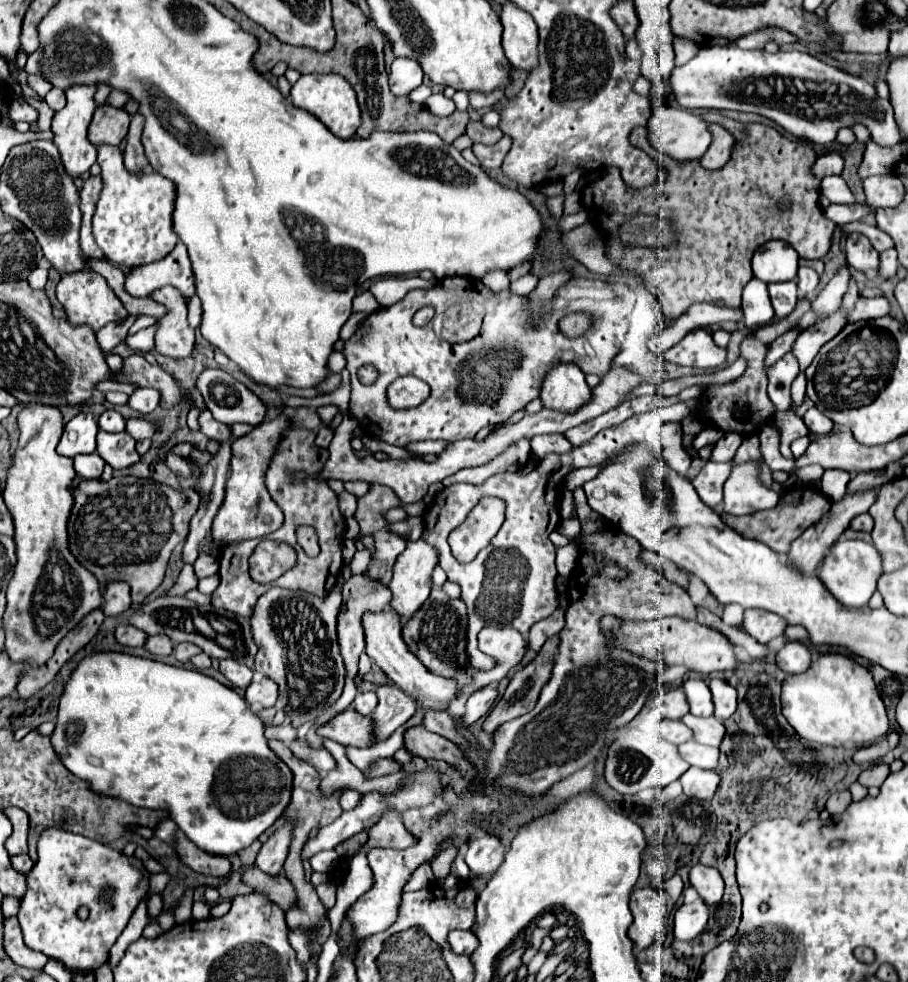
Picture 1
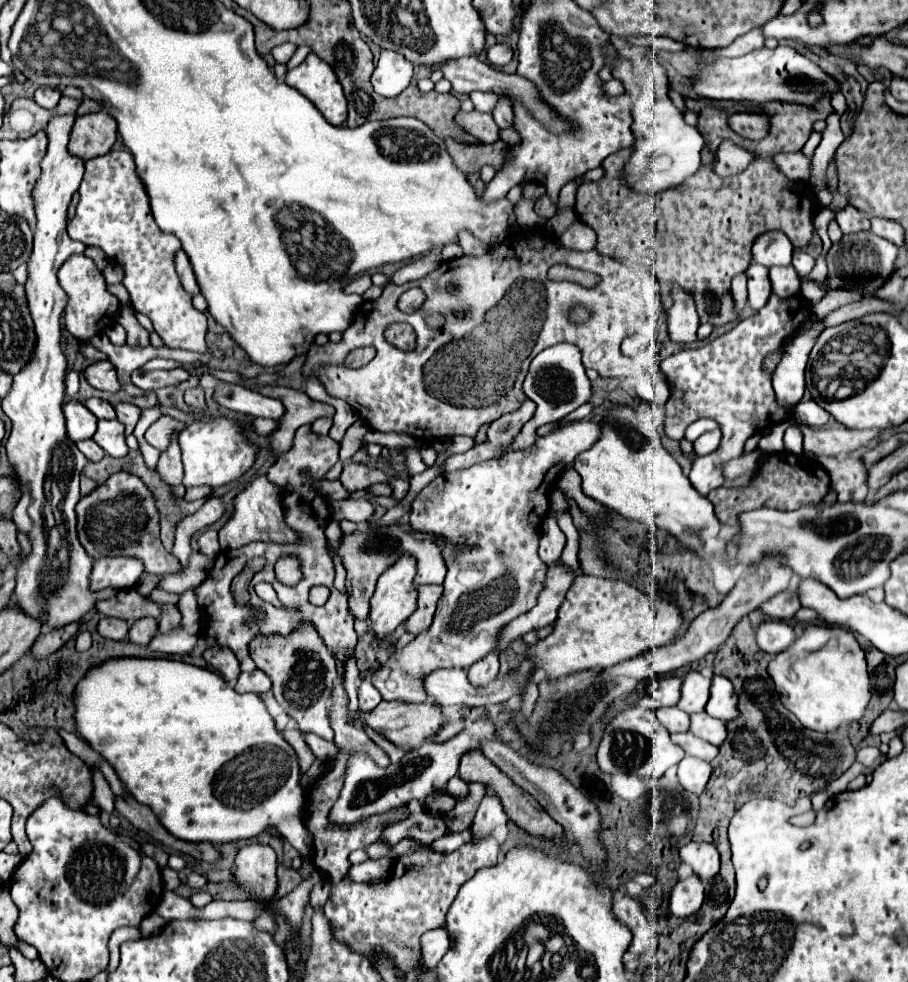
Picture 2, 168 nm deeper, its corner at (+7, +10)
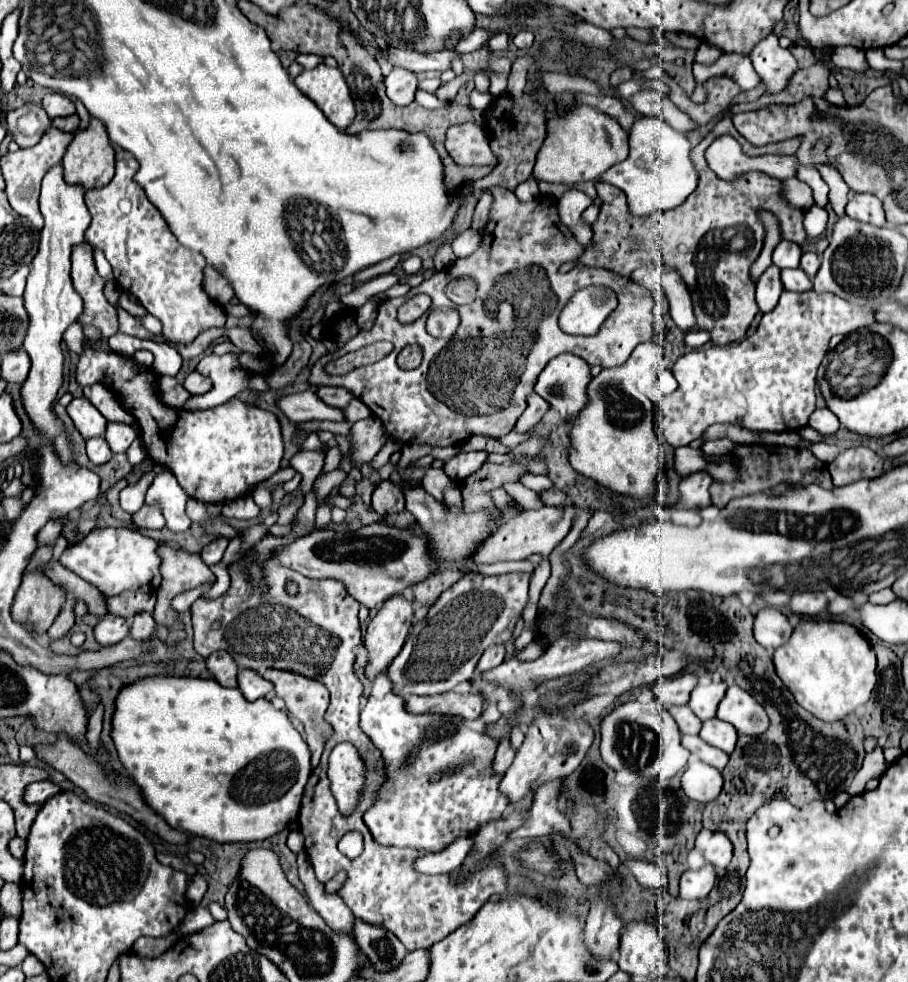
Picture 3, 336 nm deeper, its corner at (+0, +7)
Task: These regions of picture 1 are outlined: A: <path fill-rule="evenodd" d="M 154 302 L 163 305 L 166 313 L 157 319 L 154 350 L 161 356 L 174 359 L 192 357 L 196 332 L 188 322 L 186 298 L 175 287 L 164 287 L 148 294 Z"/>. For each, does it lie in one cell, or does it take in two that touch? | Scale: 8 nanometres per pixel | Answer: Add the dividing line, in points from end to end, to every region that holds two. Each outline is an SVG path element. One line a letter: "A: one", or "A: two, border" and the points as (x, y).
A: one

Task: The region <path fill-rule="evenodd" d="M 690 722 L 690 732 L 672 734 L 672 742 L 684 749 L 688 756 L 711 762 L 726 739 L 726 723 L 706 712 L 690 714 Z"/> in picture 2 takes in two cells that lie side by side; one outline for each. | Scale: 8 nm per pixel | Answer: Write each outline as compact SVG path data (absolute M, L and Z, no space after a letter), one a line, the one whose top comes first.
M706 712L690 714L690 732L706 742L719 747L726 739L726 723Z
M692 732L672 734L672 742L684 749L684 753L688 756L701 758L701 760L705 760L706 762L711 762L719 754L719 747L694 736Z

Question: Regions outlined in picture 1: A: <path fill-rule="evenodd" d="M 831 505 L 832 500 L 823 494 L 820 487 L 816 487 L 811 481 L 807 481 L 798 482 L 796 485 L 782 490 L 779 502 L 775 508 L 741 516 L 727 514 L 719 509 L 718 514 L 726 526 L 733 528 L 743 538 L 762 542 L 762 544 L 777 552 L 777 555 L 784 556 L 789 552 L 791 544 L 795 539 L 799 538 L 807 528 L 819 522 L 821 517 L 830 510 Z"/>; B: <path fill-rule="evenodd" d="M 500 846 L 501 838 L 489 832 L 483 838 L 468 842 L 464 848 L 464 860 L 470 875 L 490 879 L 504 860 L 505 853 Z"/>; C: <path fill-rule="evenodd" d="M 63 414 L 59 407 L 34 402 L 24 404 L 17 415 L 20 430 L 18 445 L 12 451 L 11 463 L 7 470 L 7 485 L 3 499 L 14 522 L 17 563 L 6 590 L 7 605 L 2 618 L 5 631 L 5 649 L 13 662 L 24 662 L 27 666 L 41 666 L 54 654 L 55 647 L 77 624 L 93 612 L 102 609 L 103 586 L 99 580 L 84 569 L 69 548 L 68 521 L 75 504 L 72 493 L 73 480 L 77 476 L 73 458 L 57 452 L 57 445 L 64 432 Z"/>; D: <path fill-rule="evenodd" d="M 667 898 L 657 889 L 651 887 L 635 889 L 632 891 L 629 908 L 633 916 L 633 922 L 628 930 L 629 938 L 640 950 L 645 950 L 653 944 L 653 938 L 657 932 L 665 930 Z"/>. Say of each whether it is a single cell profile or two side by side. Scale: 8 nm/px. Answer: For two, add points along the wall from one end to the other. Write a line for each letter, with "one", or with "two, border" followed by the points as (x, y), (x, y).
A: one
B: one
C: one
D: one

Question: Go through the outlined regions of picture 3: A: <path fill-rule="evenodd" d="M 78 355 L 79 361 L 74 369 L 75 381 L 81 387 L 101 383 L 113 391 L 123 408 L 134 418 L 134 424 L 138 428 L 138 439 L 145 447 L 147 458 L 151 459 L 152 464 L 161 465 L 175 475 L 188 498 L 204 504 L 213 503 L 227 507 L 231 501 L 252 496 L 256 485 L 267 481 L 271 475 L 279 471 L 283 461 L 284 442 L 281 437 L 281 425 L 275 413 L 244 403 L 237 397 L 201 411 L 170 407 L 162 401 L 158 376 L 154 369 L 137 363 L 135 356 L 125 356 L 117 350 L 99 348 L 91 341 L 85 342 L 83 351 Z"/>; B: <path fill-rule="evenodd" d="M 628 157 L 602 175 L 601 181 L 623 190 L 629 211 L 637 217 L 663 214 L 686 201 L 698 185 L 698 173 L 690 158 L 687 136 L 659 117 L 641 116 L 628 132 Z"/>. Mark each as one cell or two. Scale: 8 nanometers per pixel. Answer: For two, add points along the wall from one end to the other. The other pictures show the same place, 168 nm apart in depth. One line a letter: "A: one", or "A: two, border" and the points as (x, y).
A: one
B: one

